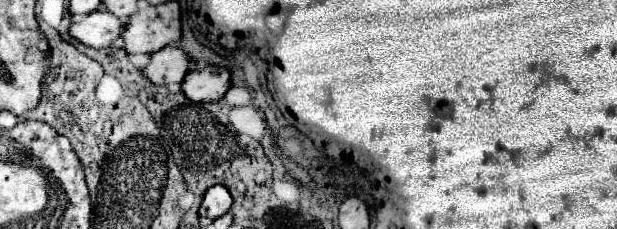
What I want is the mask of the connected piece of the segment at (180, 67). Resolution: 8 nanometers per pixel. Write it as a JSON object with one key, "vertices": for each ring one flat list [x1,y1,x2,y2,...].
{"vertices":[[165,46,163,50,151,54,151,62,143,68,143,74,157,86,181,84,191,72,193,60,181,48]]}

